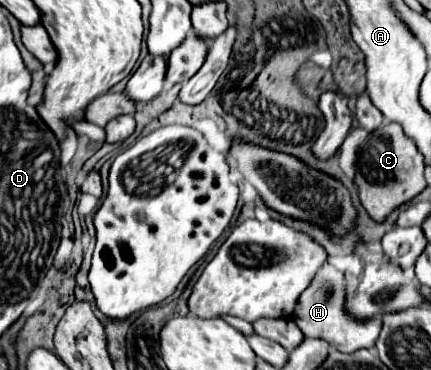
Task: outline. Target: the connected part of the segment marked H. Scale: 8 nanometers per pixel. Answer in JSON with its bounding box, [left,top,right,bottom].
[292,263,382,353]

